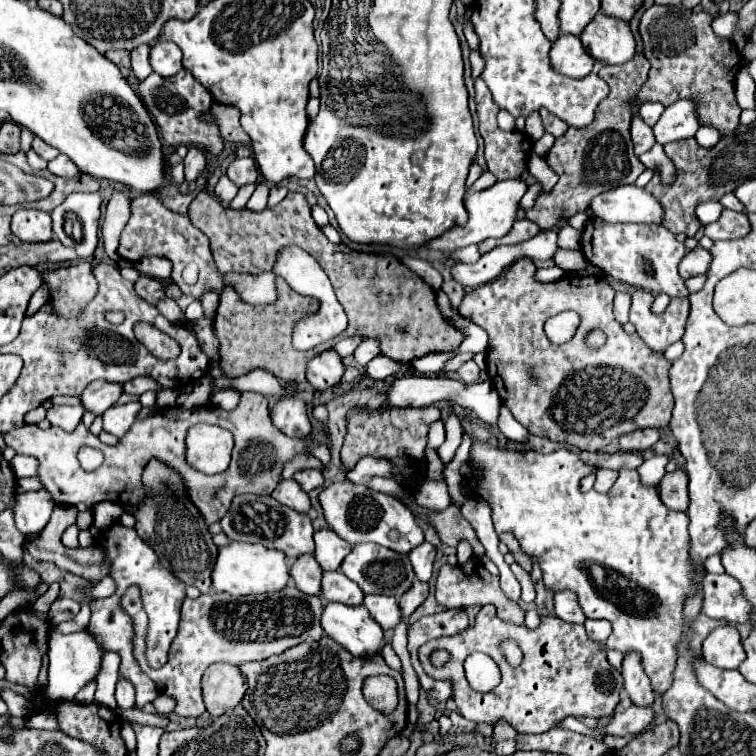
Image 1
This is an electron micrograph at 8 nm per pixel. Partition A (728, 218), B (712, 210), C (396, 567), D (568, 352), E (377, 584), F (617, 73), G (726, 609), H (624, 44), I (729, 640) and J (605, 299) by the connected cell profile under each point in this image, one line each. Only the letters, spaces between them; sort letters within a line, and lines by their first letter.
A
B
C E
D J
F
G
H
I

